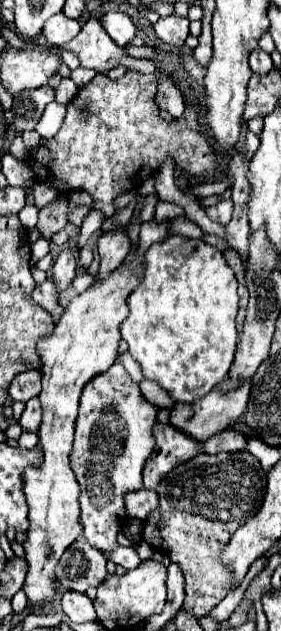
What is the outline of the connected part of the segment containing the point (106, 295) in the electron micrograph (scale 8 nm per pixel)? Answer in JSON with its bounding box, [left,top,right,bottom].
[22,222,166,610]

